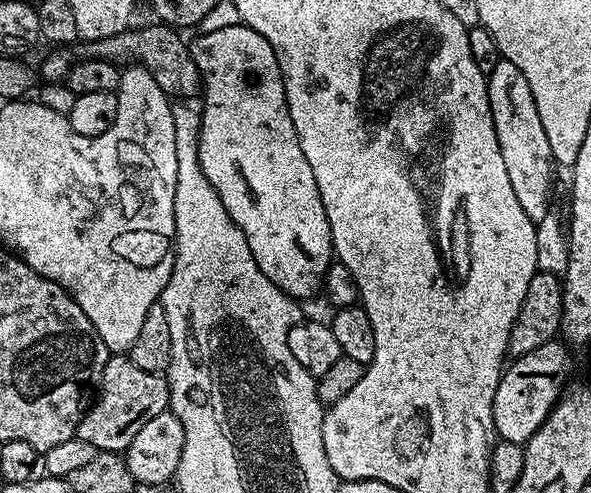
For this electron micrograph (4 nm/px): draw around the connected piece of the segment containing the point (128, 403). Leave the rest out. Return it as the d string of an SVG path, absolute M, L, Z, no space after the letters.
M124 353L109 354L104 371L100 375L94 402L85 410L76 430L76 438L90 441L97 451L127 451L130 441L158 413L169 410L168 380L163 374L138 369L131 357Z

